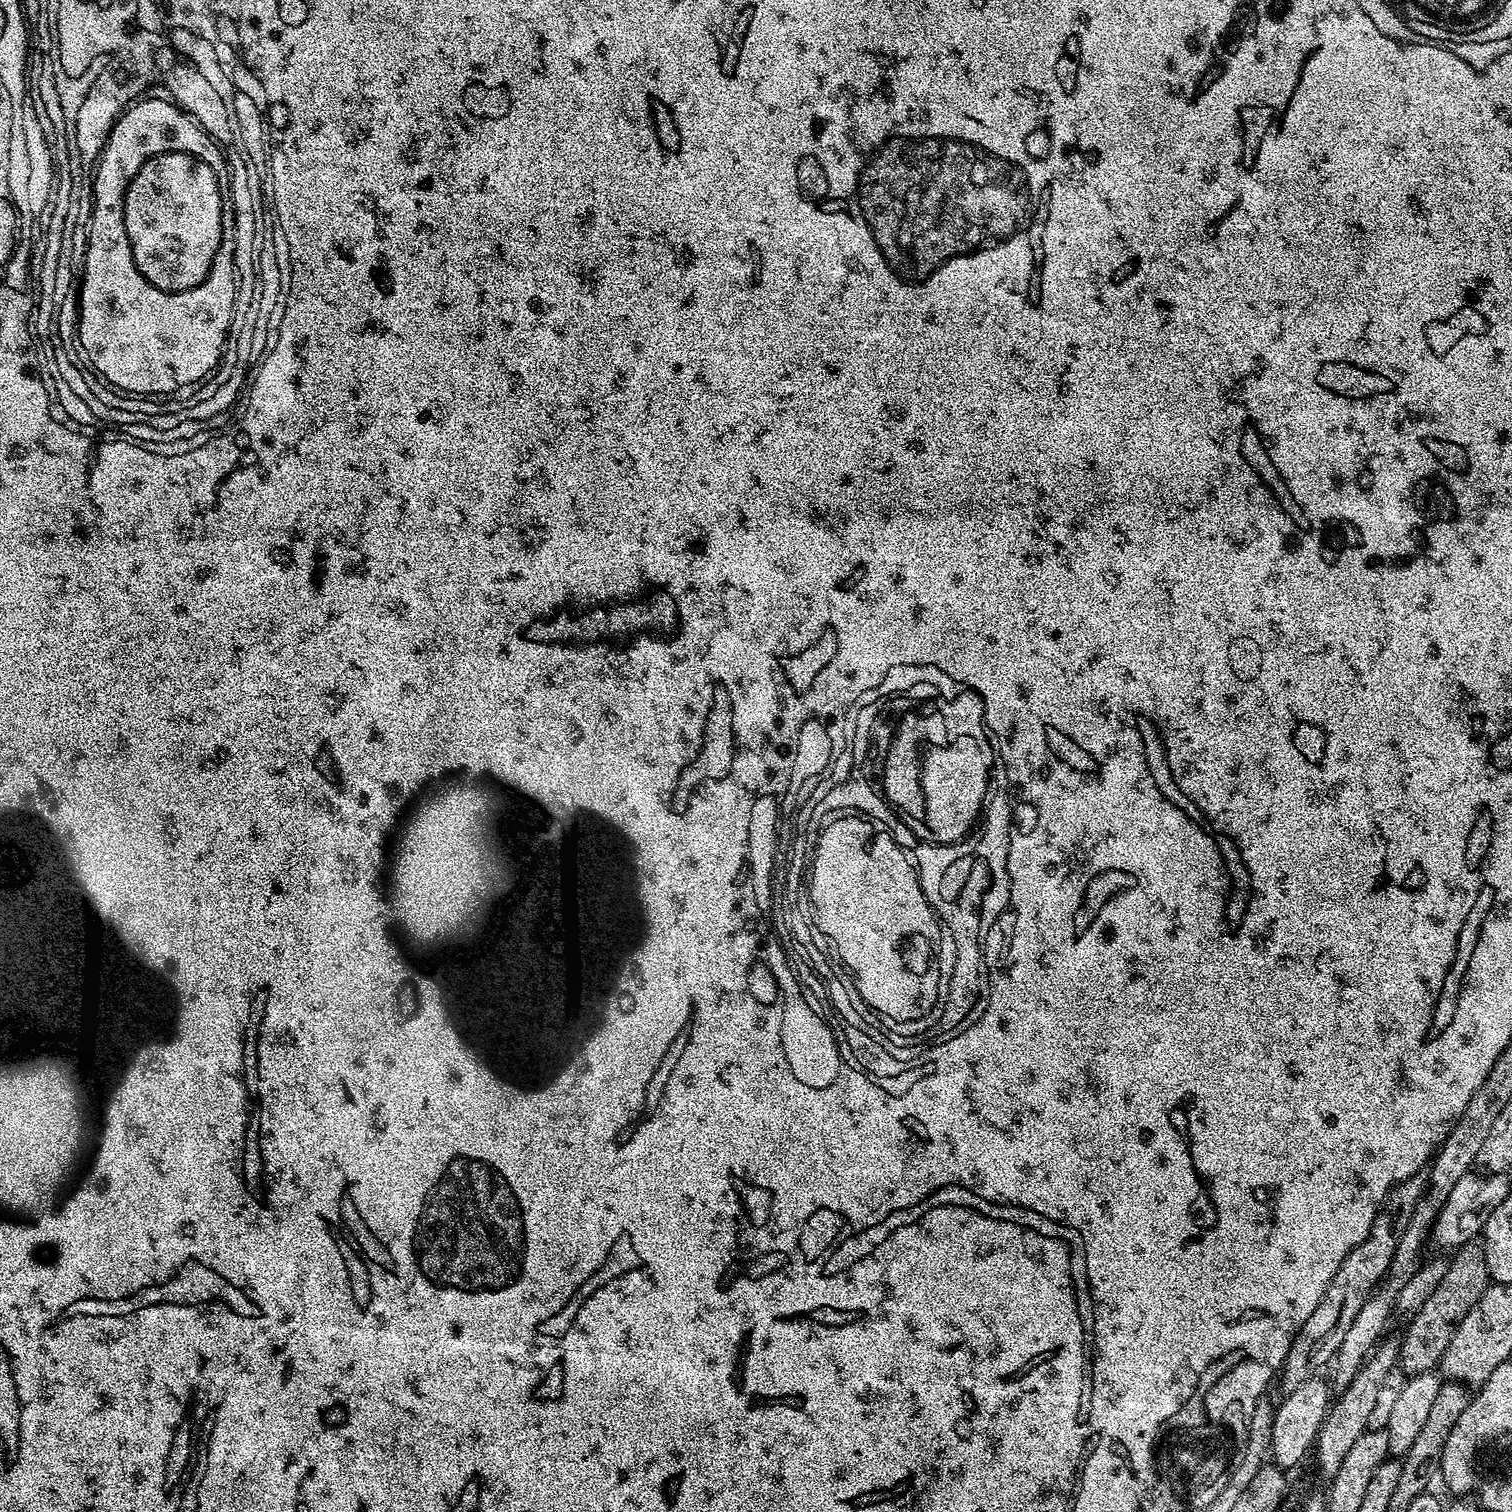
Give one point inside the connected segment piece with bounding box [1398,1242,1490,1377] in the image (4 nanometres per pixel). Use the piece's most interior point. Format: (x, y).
(1429, 1331)

